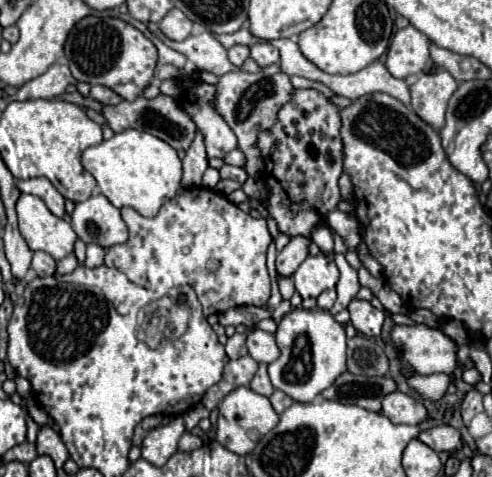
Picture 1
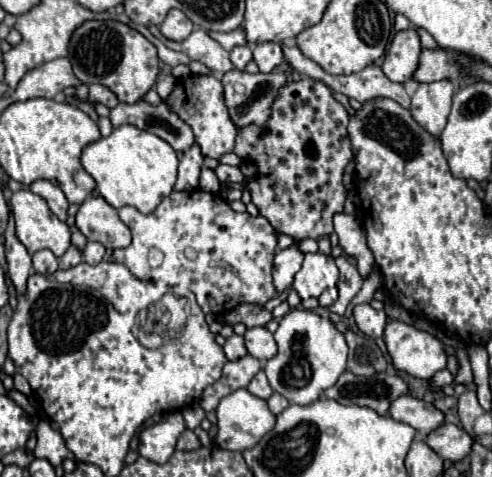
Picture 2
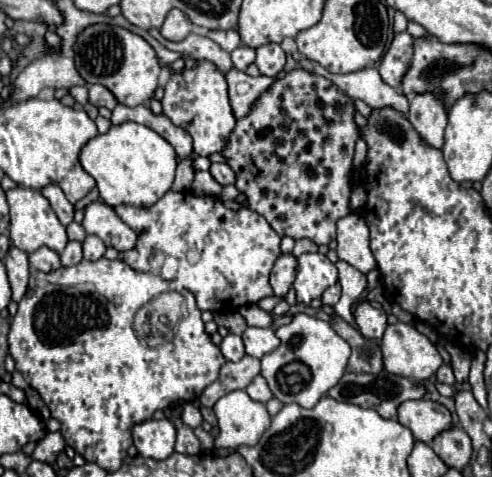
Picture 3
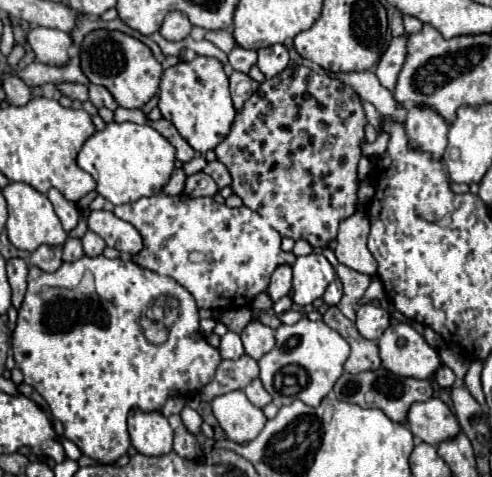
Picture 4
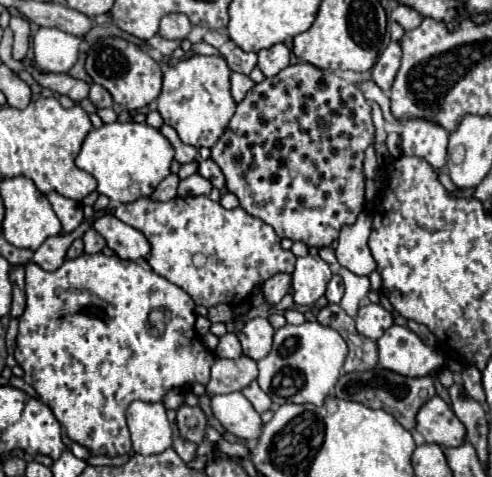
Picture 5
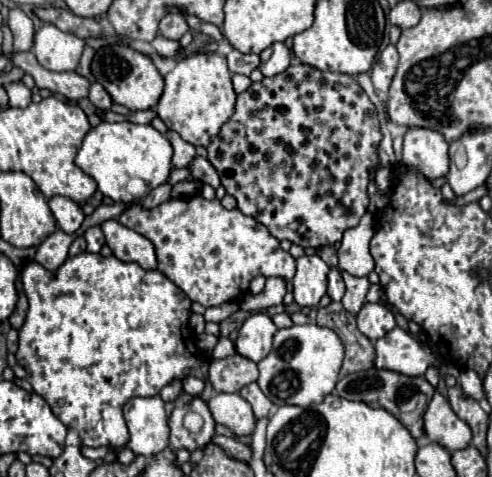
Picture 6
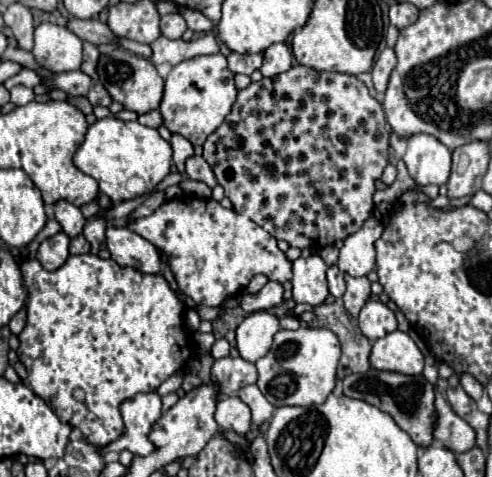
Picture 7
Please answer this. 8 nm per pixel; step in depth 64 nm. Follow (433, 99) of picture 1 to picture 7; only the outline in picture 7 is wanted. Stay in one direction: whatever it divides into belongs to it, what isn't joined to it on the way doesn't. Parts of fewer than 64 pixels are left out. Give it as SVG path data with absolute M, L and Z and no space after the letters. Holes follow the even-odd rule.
M416 134L406 142L408 150L404 156L404 164L416 184L444 186L448 182L452 166L450 150L428 134Z

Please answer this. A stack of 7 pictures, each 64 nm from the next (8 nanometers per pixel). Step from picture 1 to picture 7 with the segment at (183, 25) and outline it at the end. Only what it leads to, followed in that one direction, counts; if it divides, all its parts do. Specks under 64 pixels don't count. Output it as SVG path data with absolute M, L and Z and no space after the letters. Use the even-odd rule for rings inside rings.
M166 14L160 20L160 30L162 30L162 36L176 40L176 38L182 38L182 34L186 30L186 22L180 14Z

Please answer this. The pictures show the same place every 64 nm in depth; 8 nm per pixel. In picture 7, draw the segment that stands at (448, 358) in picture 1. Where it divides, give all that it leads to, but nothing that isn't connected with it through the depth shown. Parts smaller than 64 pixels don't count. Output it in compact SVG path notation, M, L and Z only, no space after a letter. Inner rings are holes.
M396 330L372 344L370 366L376 370L400 372L400 374L420 374L424 368L424 356L414 340Z

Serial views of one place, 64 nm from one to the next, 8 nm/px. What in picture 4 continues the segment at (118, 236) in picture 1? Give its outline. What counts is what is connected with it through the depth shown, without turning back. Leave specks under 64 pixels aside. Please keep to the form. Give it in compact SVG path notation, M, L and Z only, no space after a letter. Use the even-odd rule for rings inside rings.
M108 210L90 212L88 228L92 232L96 232L98 236L102 236L106 246L120 250L120 254L136 256L144 248L144 240L140 236L140 232L132 224L116 218Z

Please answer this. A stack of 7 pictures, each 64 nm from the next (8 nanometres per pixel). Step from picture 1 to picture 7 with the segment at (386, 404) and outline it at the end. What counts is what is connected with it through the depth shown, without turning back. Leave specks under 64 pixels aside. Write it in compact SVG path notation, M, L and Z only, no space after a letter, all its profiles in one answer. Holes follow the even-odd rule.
M436 394L436 410L438 422L434 426L434 440L456 454L472 450L476 446L476 432L468 422L452 412L448 402L440 394Z

